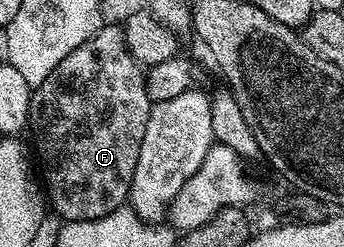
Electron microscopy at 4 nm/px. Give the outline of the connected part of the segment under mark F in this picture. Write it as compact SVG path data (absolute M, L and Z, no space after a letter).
M105 23L94 35L86 38L86 42L82 42L82 46L70 50L70 54L66 54L66 58L62 58L62 62L58 62L58 66L54 66L52 73L40 83L40 87L31 93L31 103L33 105L41 104L40 112L33 111L31 113L30 128L37 132L36 152L40 155L40 168L44 171L45 181L43 180L43 183L46 185L46 196L51 207L53 204L56 207L57 214L64 216L65 221L97 220L106 214L110 214L115 208L121 207L128 200L128 192L132 189L132 179L138 162L138 154L142 150L142 138L146 138L146 122L150 118L154 103L146 90L145 75L145 69L134 59L126 46L123 27L119 23Z

